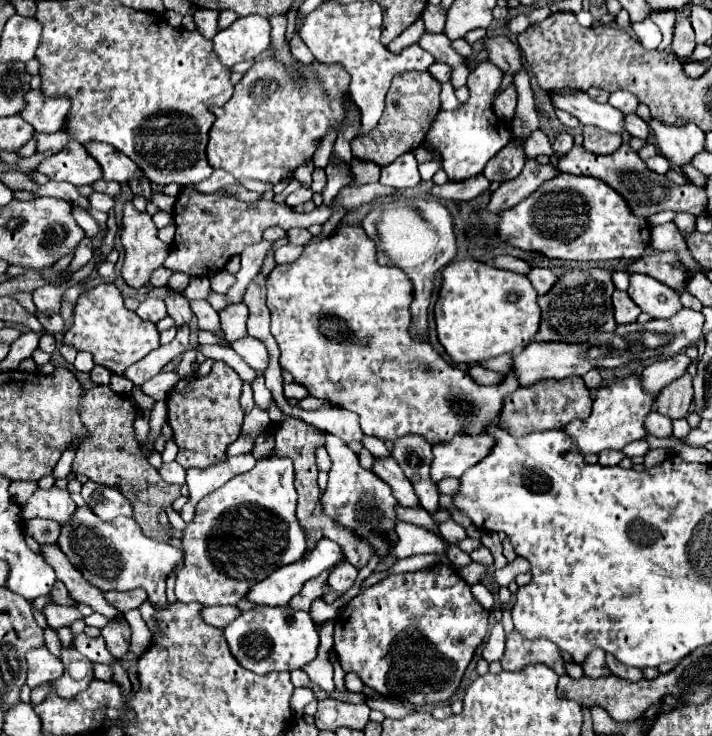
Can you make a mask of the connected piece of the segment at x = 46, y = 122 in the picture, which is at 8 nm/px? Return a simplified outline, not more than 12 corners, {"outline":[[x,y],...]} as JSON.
{"outline":[[28,91],[20,117],[36,133],[56,133],[70,107],[68,99]]}

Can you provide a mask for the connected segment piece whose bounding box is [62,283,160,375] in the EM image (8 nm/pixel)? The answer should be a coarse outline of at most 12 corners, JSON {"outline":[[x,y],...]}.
{"outline":[[114,283],[78,297],[62,343],[122,375],[160,345]]}

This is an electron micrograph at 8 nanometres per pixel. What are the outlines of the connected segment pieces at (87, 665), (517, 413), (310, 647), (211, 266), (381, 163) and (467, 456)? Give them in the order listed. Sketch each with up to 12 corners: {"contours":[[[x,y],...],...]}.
{"contours":[[[74,647],[62,649],[64,675],[34,689],[32,705],[52,691],[72,699],[94,679],[94,663]],[[582,377],[518,387],[498,425],[516,437],[586,419]],[[254,607],[224,627],[234,659],[256,675],[316,657],[310,615]],[[184,187],[164,267],[210,277],[268,227],[326,223],[320,205]],[[428,71],[396,75],[352,155],[386,167],[422,145],[438,111]],[[460,433],[434,445],[430,469],[438,483],[462,477],[492,451],[488,433]]]}

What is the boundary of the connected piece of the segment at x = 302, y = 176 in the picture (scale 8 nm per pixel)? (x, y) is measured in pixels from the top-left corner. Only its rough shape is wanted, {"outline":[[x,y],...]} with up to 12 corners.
{"outline":[[312,161],[300,165],[292,173],[296,181],[304,187],[312,183]]}

